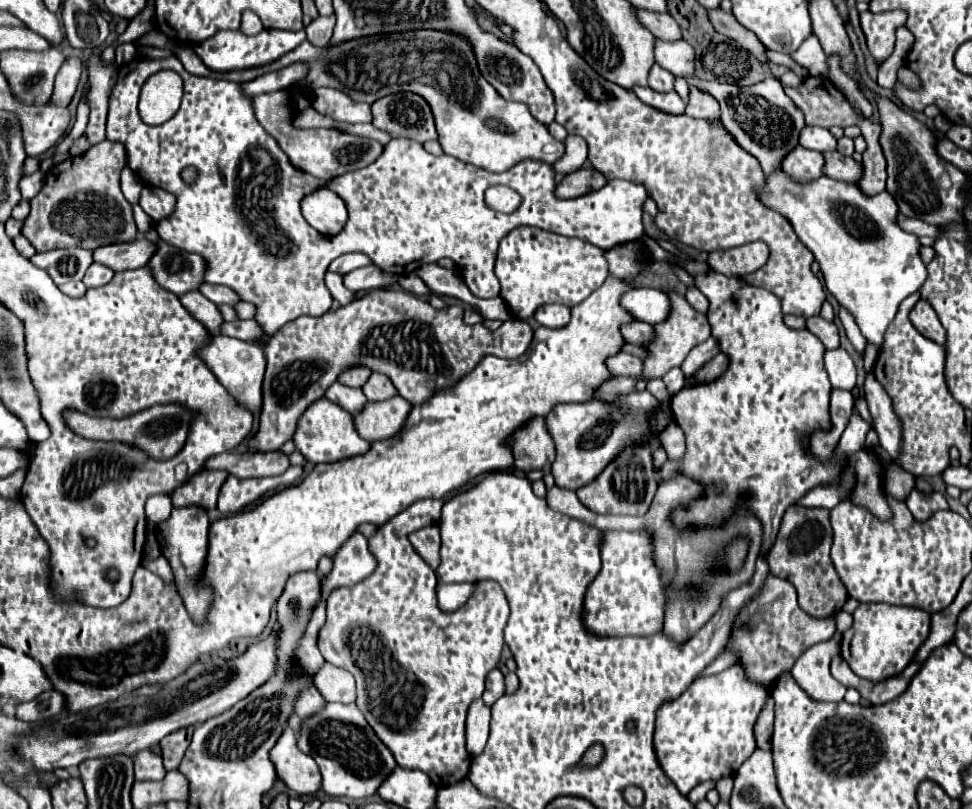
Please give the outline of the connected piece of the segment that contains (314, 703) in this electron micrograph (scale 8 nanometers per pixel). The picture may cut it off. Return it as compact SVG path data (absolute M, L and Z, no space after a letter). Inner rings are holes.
M311 686L299 694L297 704L295 704L295 714L305 720L305 716L315 716L317 712L321 712L321 708L325 708L325 704L327 702L321 696L321 692L317 692L317 688Z

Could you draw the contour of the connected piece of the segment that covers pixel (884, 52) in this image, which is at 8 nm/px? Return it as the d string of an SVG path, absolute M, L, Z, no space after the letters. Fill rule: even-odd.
M893 10L893 12L861 12L861 28L867 36L869 52L877 62L885 62L895 48L895 28L905 24L907 12Z

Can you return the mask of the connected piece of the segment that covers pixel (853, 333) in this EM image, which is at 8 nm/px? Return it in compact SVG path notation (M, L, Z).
M841 306L838 317L843 324L848 339L853 344L855 350L862 355L866 346L866 340L862 336L853 316Z

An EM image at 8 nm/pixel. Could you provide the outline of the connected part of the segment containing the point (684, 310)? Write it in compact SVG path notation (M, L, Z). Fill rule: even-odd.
M669 292L671 296L671 316L663 322L655 326L655 340L649 346L649 358L645 358L645 368L643 368L643 378L661 378L665 372L669 372L675 366L681 366L681 362L685 360L685 356L691 352L691 348L695 348L697 344L705 342L711 336L711 328L707 322L707 316L699 314L697 310L693 310L693 306L679 294Z

